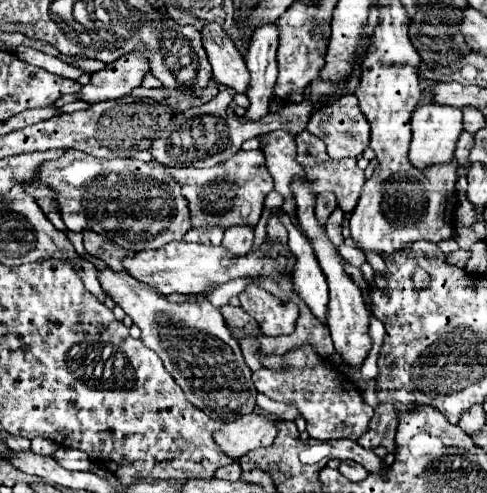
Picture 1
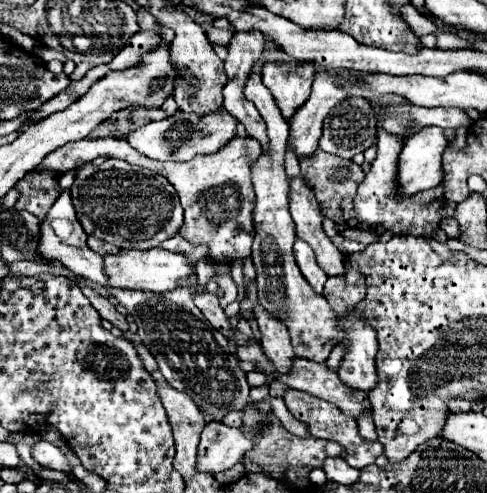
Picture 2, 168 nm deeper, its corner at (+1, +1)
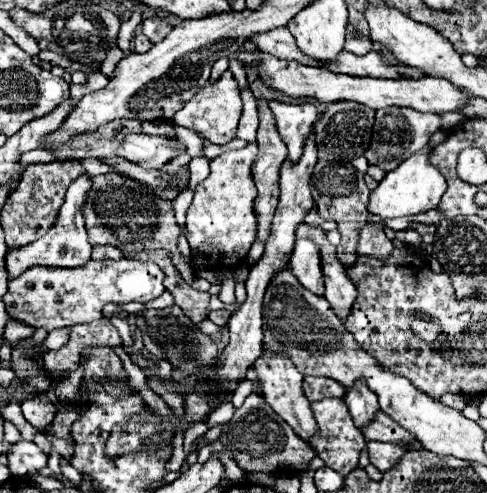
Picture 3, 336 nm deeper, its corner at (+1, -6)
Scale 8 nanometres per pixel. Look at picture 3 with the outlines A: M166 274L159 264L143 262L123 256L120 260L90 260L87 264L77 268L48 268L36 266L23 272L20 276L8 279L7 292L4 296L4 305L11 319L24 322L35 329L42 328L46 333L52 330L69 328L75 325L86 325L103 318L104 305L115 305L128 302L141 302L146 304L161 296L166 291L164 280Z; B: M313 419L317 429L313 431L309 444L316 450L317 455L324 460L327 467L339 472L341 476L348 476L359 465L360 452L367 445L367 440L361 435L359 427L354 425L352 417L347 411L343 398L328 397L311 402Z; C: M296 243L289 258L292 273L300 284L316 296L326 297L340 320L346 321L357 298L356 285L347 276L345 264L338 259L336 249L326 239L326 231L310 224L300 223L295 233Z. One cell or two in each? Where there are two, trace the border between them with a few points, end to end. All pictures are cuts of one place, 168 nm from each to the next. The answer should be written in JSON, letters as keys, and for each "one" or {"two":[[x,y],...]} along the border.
{"A":"one","B":"one","C":{"two":[[296,241],[300,238],[309,239],[318,249],[324,280],[324,296]]}}

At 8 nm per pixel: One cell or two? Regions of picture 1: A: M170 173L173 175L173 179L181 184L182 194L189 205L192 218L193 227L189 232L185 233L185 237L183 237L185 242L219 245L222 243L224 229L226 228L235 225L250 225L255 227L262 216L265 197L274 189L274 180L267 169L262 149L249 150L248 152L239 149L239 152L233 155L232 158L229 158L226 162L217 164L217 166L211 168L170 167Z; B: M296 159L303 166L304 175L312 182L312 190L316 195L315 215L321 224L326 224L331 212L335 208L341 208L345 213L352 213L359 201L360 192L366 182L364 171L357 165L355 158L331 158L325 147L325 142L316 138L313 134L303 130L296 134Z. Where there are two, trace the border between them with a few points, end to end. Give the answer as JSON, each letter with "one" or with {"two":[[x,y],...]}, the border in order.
{"A":{"two":[[193,227],[216,225],[224,228]]},"B":{"two":[[316,195],[320,192],[329,191],[335,198],[338,206]]}}

